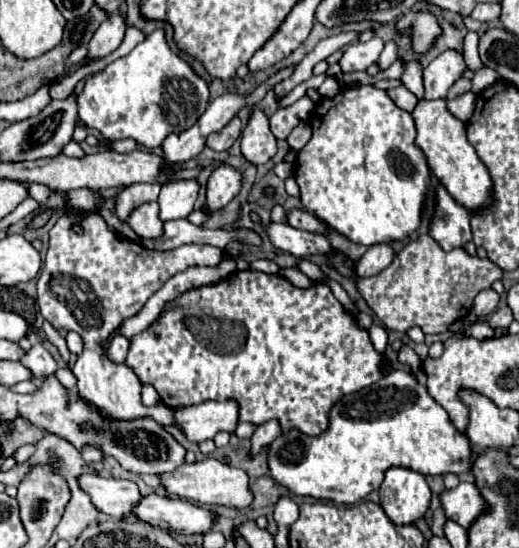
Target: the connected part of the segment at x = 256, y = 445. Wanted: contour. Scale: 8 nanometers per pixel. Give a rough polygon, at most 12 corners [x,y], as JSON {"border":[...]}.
{"border":[[277,421],[259,425],[251,437],[249,457],[281,435]]}

